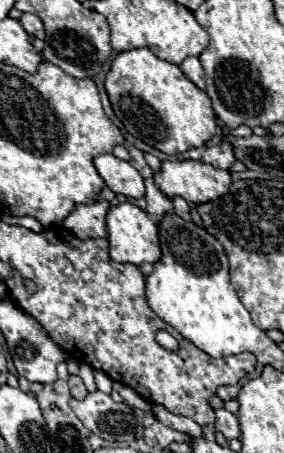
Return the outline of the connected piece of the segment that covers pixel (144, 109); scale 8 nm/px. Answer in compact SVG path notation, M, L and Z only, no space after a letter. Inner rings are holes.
M142 47L142 49L130 49L130 51L124 51L120 53L114 63L112 63L112 71L106 75L106 91L108 91L108 97L110 97L110 103L112 103L112 109L116 113L116 117L124 123L126 131L134 137L138 137L140 141L156 147L158 151L162 153L168 153L168 155L176 155L178 153L184 153L192 147L204 147L214 135L216 135L216 129L218 129L218 119L214 115L214 109L212 109L212 101L210 97L198 89L182 71L178 65L174 63L168 63L160 57L156 57L150 49Z

